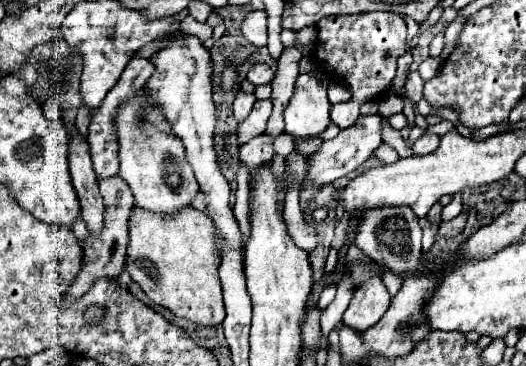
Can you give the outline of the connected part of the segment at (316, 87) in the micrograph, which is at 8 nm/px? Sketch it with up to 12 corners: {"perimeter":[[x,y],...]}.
{"perimeter":[[304,73],[284,111],[286,133],[330,125],[328,77]]}

